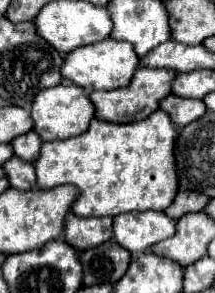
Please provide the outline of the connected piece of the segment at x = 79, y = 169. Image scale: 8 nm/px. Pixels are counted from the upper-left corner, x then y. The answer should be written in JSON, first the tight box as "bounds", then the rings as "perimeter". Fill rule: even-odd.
{"bounds":[35,110,177,216],"perimeter":[[[155,110],[149,118],[131,124],[109,124],[97,118],[91,120],[87,132],[67,138],[45,142],[41,146],[39,158],[35,160],[35,174],[37,186],[41,190],[73,184],[79,188],[77,200],[71,206],[71,212],[77,216],[117,216],[123,212],[145,212],[145,210],[165,210],[177,192],[177,172],[175,172],[175,158],[173,158],[173,144],[175,144],[177,128],[169,120],[163,110]]]}

